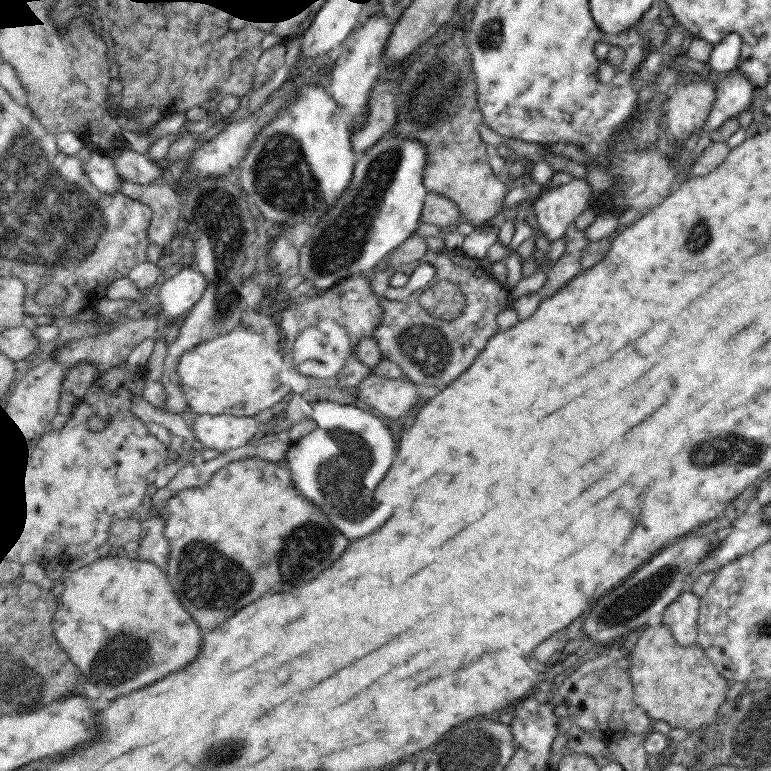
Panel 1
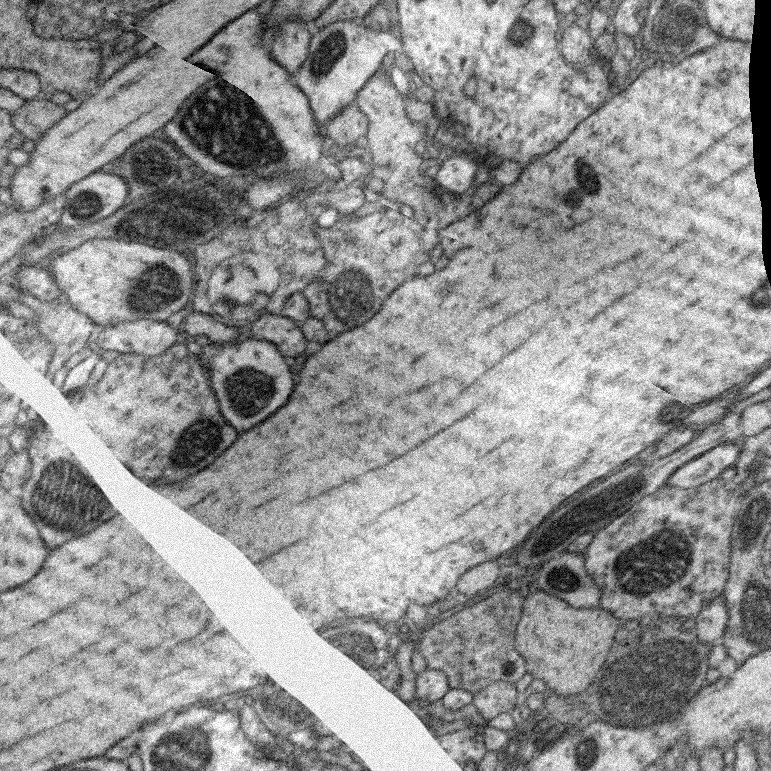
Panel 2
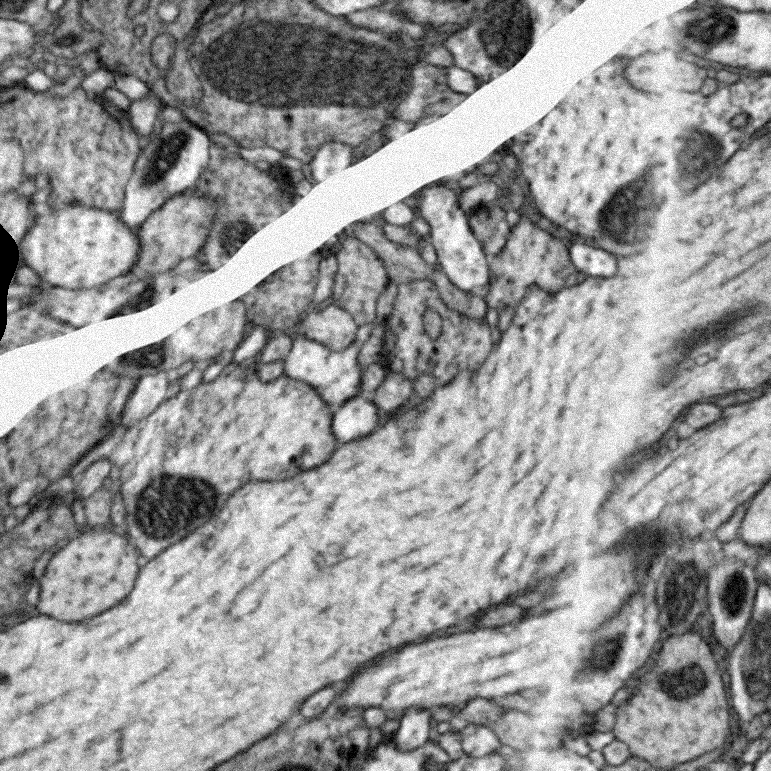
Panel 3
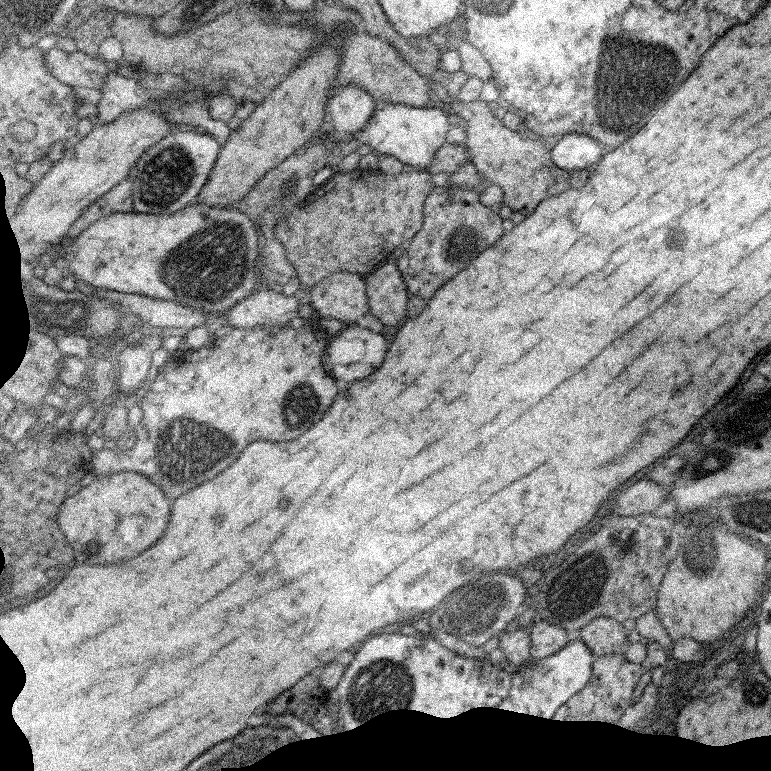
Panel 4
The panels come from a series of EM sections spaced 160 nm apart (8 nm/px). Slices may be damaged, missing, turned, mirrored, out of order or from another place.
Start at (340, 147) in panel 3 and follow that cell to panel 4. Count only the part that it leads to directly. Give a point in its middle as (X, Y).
(352, 107)

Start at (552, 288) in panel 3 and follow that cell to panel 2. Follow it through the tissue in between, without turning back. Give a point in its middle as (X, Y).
(392, 140)

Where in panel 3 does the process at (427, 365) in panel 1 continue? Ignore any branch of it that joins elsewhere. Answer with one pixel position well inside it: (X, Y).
(406, 343)

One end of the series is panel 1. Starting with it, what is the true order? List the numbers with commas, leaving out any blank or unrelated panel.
1, 2, 4, 3

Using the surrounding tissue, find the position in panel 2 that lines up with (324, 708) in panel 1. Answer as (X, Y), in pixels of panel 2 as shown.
(162, 640)

